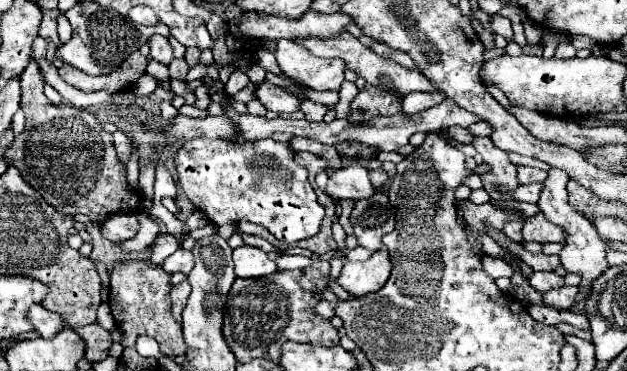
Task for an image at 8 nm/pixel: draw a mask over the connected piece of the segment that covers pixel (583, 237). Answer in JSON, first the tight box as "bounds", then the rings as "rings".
{"bounds":[537,168,609,316],"rings":[[[551,168],[547,180],[543,182],[543,184],[545,184],[545,190],[543,190],[543,194],[541,194],[537,206],[541,208],[541,212],[545,214],[545,218],[547,218],[549,222],[561,226],[563,232],[565,232],[565,242],[563,242],[565,248],[559,252],[559,260],[561,260],[561,266],[563,266],[567,272],[575,272],[575,274],[581,276],[579,292],[577,292],[577,298],[575,298],[575,306],[573,306],[573,310],[575,310],[577,314],[587,316],[587,308],[585,308],[585,304],[587,304],[587,298],[589,298],[591,286],[593,286],[593,282],[595,282],[595,280],[597,280],[597,278],[609,268],[609,262],[607,262],[607,258],[605,258],[605,254],[607,254],[607,246],[605,246],[605,242],[599,238],[599,234],[595,232],[595,226],[593,226],[583,214],[579,214],[577,210],[573,210],[573,208],[569,206],[569,200],[567,200],[567,188],[565,188],[567,182],[569,182],[567,172],[557,170],[557,168]]]}

